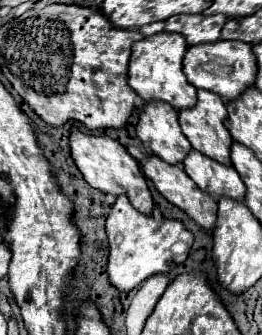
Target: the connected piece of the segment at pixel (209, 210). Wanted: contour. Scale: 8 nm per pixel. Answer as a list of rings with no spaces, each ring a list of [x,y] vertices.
[[[152,154],[150,158],[140,160],[140,168],[168,202],[190,214],[192,220],[196,220],[196,224],[200,224],[204,230],[214,228],[216,198],[202,194],[202,190],[194,186],[192,178],[184,172],[182,166],[170,166],[168,162],[162,162],[162,158]]]

